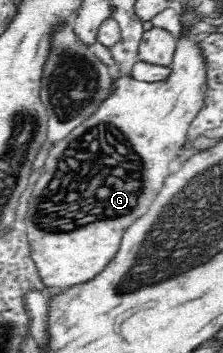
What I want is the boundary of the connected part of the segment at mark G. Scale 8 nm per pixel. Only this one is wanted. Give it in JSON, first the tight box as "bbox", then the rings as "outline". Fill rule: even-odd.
{"bbox":[25,36,207,289],"outline":[[[183,36],[169,77],[155,83],[140,82],[112,69],[107,99],[91,113],[93,117],[49,151],[25,213],[30,256],[49,289],[65,289],[93,279],[119,251],[125,229],[149,211],[169,175],[169,163],[186,146],[190,125],[203,107],[207,78],[201,53],[197,42]],[[109,129],[113,129],[113,145],[109,145]]]}

